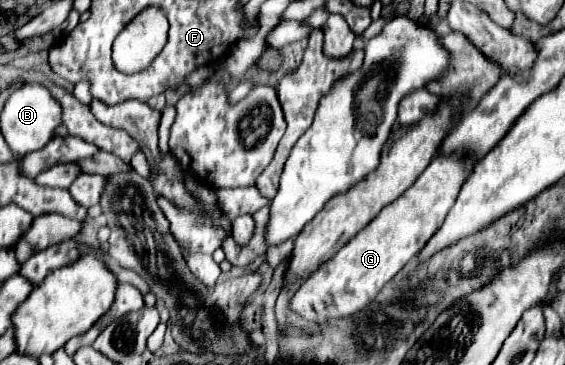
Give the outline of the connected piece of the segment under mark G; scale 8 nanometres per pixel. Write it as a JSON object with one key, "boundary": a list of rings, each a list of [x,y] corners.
{"boundary":[[[445,156],[445,158],[433,158],[431,164],[423,170],[423,174],[415,180],[411,188],[407,188],[395,202],[387,204],[377,218],[373,218],[357,236],[353,236],[329,262],[325,262],[317,272],[313,272],[301,286],[299,290],[291,296],[289,300],[289,310],[295,312],[299,318],[307,322],[329,322],[329,320],[339,320],[339,318],[349,318],[351,314],[363,310],[373,298],[379,294],[379,290],[413,258],[417,252],[425,246],[425,242],[437,232],[441,222],[445,220],[447,212],[451,210],[457,192],[461,188],[461,182],[469,176],[469,170],[473,168],[475,160],[467,158],[461,160],[457,156]]]}

